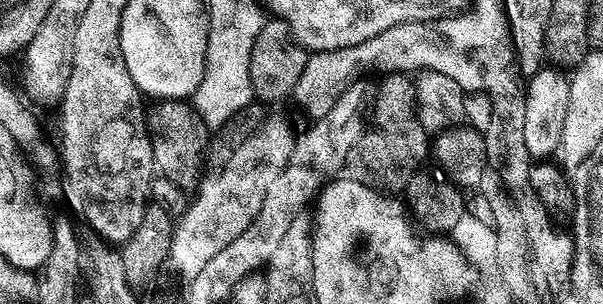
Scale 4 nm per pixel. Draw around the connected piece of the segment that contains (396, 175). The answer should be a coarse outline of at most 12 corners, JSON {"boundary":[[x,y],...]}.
{"boundary":[[383,76],[347,178],[400,193],[428,155],[416,89]]}

